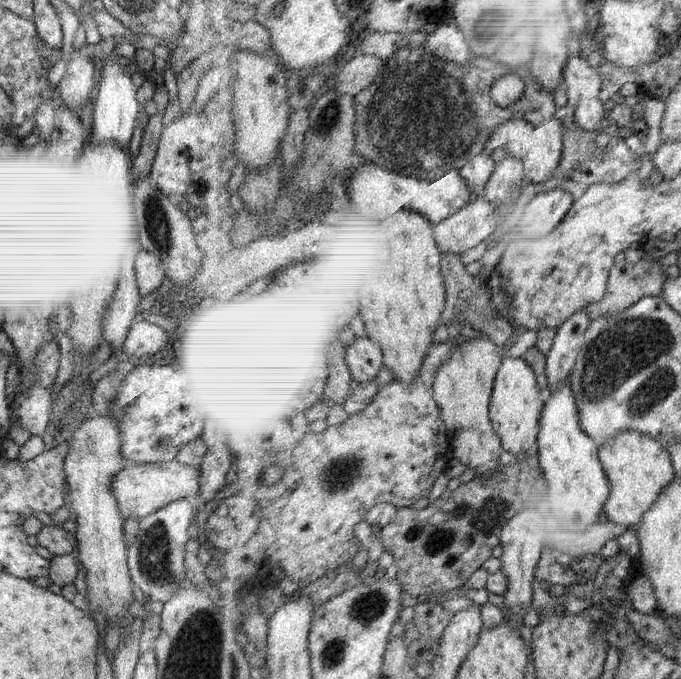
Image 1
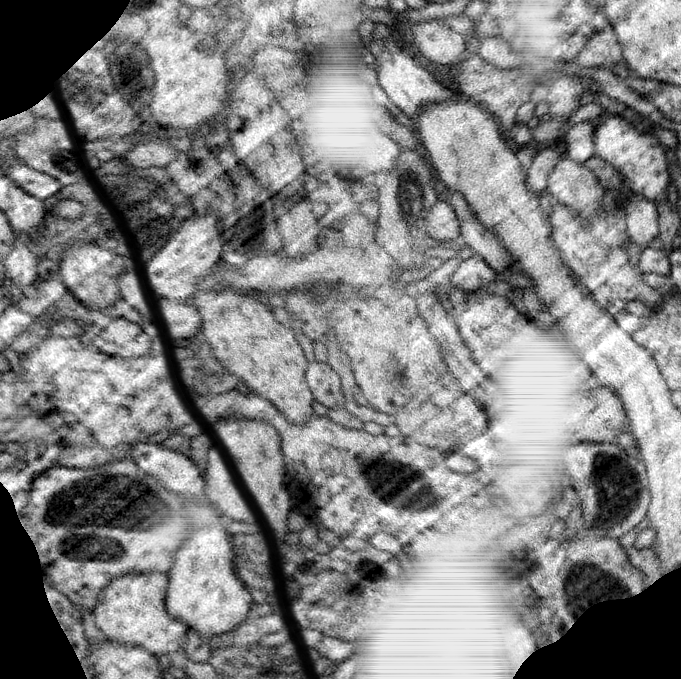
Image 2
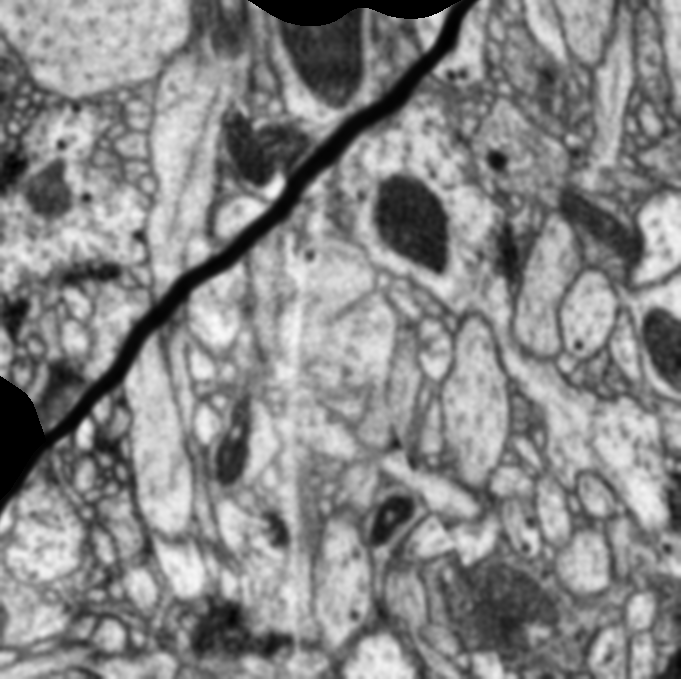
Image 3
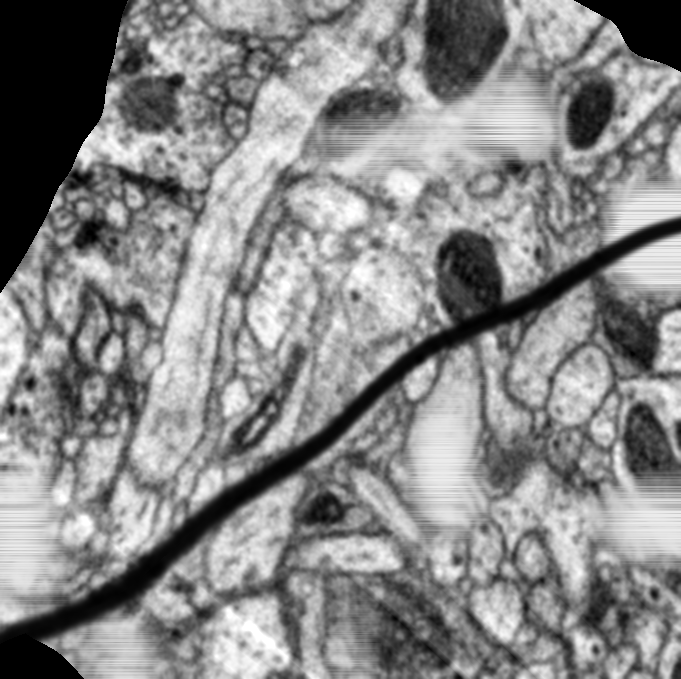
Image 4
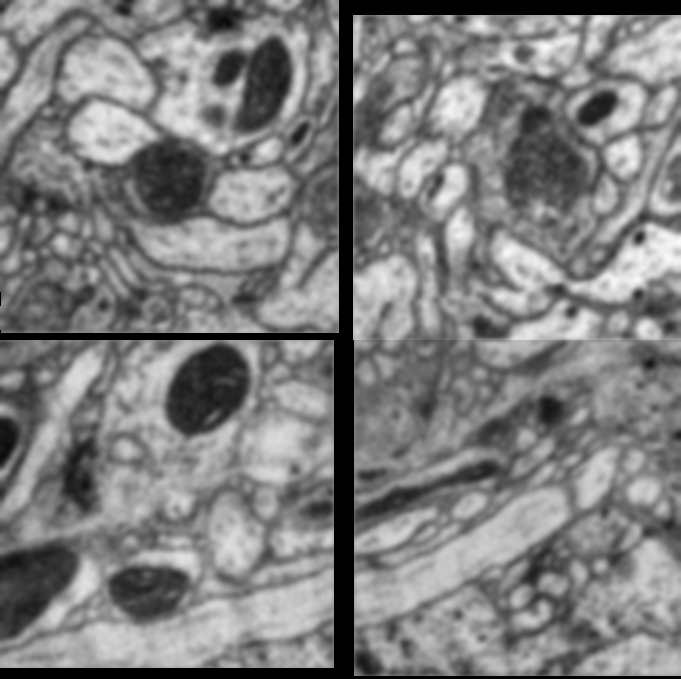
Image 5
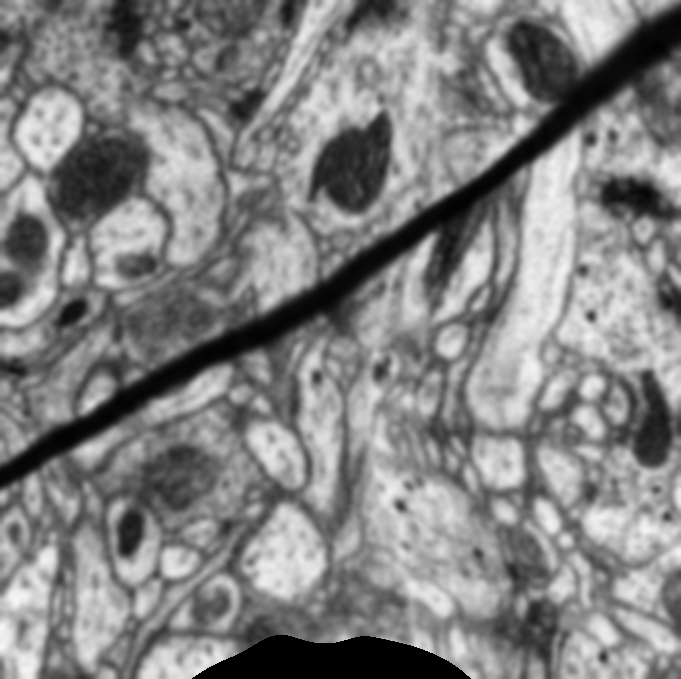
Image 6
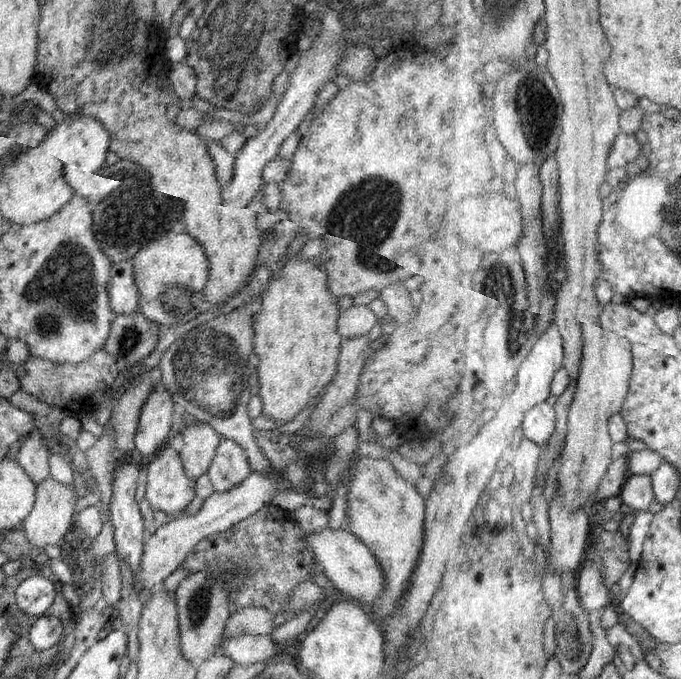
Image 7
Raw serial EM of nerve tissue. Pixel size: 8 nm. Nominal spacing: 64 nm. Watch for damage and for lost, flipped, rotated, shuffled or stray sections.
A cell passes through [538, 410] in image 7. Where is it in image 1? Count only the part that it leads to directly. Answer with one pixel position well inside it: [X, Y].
[148, 273]

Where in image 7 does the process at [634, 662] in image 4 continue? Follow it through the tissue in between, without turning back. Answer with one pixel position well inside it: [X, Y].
[34, 458]

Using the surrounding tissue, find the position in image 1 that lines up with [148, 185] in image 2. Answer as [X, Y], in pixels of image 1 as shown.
[386, 101]

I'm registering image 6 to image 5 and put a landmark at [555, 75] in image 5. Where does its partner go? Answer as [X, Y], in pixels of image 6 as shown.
[86, 505]

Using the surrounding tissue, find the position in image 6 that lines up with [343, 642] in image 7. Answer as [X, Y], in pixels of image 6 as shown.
[280, 539]

